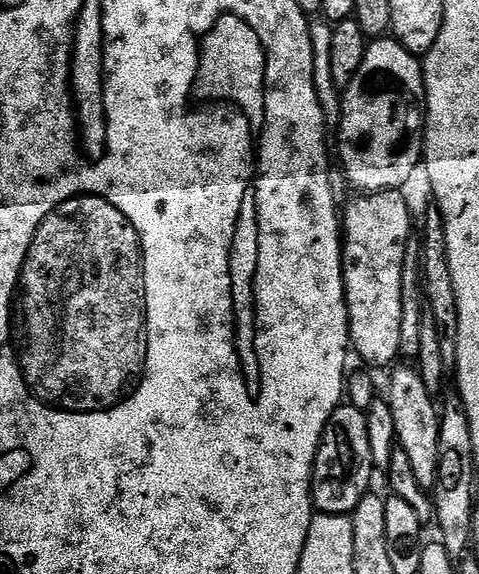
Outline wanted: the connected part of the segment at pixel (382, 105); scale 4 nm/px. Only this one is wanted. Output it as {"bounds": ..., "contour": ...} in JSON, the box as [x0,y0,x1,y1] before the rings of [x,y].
{"bounds":[338,37,426,193],"contour":[[[378,37],[367,46],[364,61],[356,69],[356,77],[341,92],[341,119],[338,130],[338,155],[346,170],[346,179],[358,193],[402,189],[410,179],[414,166],[424,155],[424,107],[426,86],[422,80],[422,63],[393,37]]]}

